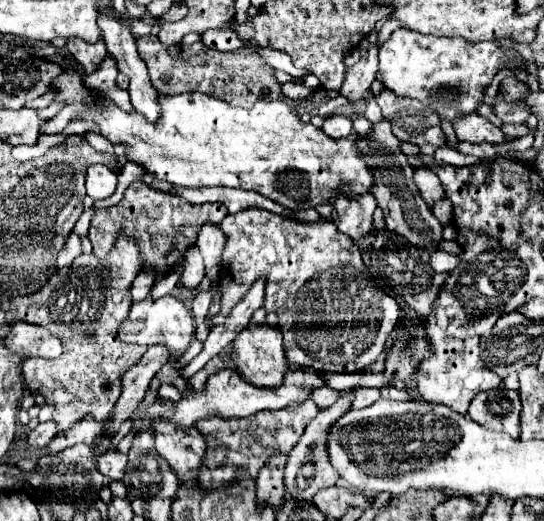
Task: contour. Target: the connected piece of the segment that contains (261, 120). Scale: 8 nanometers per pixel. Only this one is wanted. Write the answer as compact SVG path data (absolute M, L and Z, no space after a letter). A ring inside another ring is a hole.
M63 72L57 78L55 88L59 90L59 96L55 96L55 100L63 100L67 104L83 102L87 112L89 112L89 118L97 124L97 132L101 132L113 144L117 144L117 142L127 144L129 146L129 160L143 164L155 178L169 180L169 182L183 186L183 188L231 186L231 188L255 190L255 192L279 202L285 208L303 210L309 206L327 204L331 200L333 190L345 192L345 196L353 196L353 194L361 196L361 192L369 192L375 184L373 170L367 166L365 154L357 148L357 140L361 138L359 134L353 132L351 136L345 136L341 140L333 140L333 138L325 136L325 132L321 128L315 128L313 124L303 124L299 120L299 116L295 112L291 112L291 108L281 100L257 102L253 108L245 110L245 108L233 108L223 100L217 100L213 96L199 94L199 92L159 96L159 104L161 104L163 114L161 114L159 122L151 124L139 112L127 114L127 112L119 110L117 106L113 106L111 100L91 94L83 86L83 80L77 72ZM285 172L305 172L307 176L311 176L311 180L317 178L317 186L307 188L305 192L289 192L289 196L287 196L281 192L281 182L279 182L279 176Z

